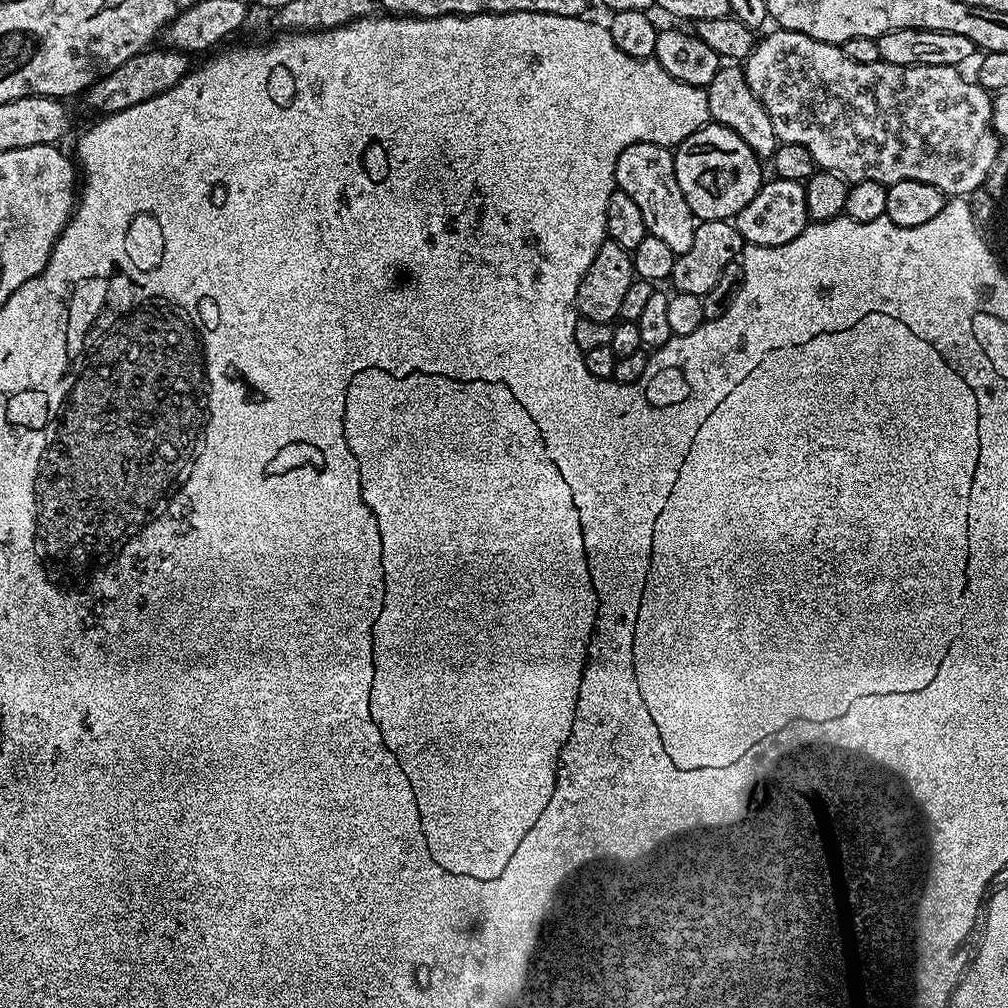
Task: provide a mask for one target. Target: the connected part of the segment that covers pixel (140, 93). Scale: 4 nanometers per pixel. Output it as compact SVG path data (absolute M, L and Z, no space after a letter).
M152 46L147 50L132 56L118 70L106 74L102 79L95 80L88 91L83 93L82 101L88 108L100 112L96 114L111 114L130 110L130 106L138 106L138 102L146 102L174 86L190 70L189 57L182 52L173 52L163 46Z

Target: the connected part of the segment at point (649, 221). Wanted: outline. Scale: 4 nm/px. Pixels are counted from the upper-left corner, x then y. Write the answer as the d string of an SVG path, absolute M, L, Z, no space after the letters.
M642 142L626 146L626 150L618 154L616 187L619 191L630 194L630 198L634 198L638 205L638 210L642 210L642 222L646 222L648 235L662 238L670 250L679 254L690 250L698 221L690 206L686 206L686 198L682 198L682 186L678 186L674 170L675 161L673 149L663 144Z

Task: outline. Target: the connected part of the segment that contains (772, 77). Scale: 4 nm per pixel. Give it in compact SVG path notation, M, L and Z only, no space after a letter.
M775 30L768 37L757 39L755 48L743 61L744 77L754 90L758 102L764 104L766 114L770 114L770 123L774 125L774 134L781 144L801 144L810 150L810 158L814 158L817 169L825 172L837 172L843 179L857 184L863 180L878 182L882 185L913 180L914 182L926 182L930 186L938 186L938 190L944 192L948 198L968 198L971 192L985 187L985 180L998 158L1001 148L1001 137L997 136L992 127L992 102L993 97L983 86L976 83L975 79L963 76L961 69L956 66L894 66L893 64L859 64L844 56L843 47L827 44L821 40L810 38L801 32L789 32L787 30Z

